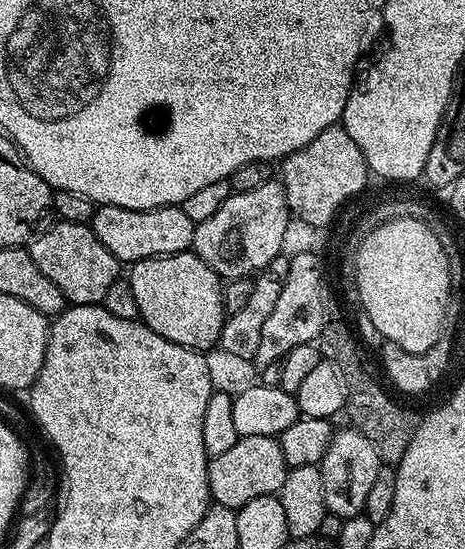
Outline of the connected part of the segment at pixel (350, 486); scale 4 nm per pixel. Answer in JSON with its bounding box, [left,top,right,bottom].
[318,428,381,518]

